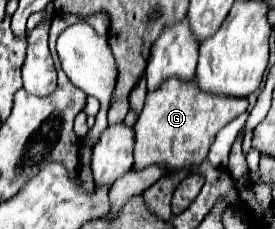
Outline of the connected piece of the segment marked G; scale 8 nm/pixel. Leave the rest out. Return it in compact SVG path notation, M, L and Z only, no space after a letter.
M165 80L155 92L149 92L145 106L135 124L135 170L151 164L163 164L171 170L181 170L189 164L199 164L207 158L215 134L233 118L247 110L247 98L207 96L195 88L195 80Z

